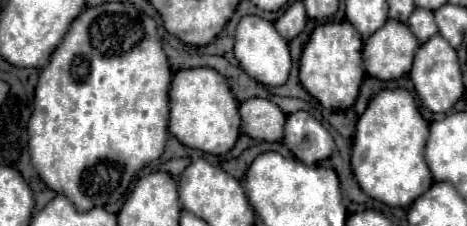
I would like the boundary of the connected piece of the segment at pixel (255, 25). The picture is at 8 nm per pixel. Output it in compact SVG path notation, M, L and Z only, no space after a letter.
M243 16L237 24L235 32L235 58L239 60L241 68L259 84L265 86L281 86L287 82L289 70L291 70L291 56L289 46L281 36L277 34L275 26L259 16Z

